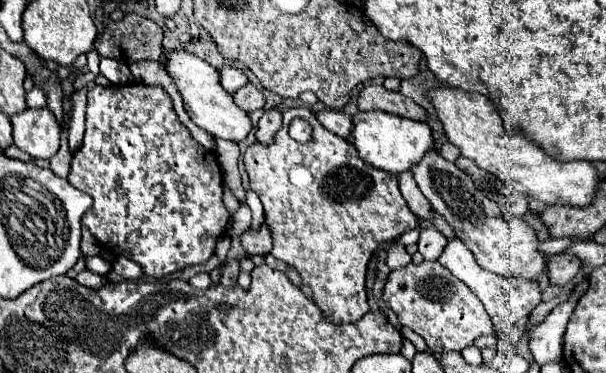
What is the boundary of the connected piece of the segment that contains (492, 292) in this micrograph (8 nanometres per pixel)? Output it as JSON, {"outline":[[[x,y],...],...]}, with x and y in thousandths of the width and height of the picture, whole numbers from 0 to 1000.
{"outline":[[[757,638],[741,643],[741,654],[734,660],[731,681],[724,686],[724,708],[734,713],[751,745],[757,745],[797,810],[797,820],[800,820],[800,831],[804,831],[820,895],[833,890],[840,874],[853,869],[856,858],[873,853],[880,826],[893,810],[893,777],[889,777],[886,756],[873,756],[866,745],[833,745],[833,740],[820,740],[814,729],[797,724],[784,702],[781,681],[767,665],[767,654]]]}

